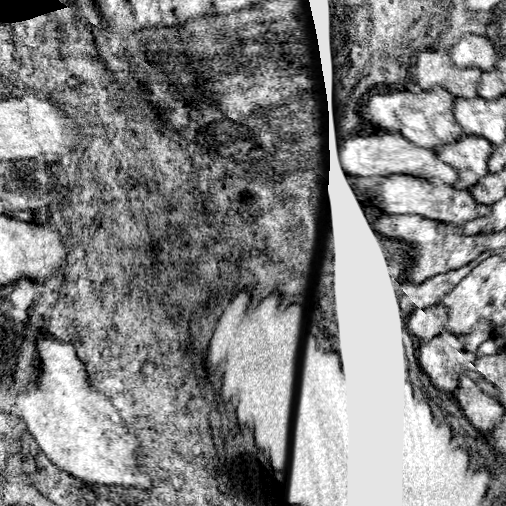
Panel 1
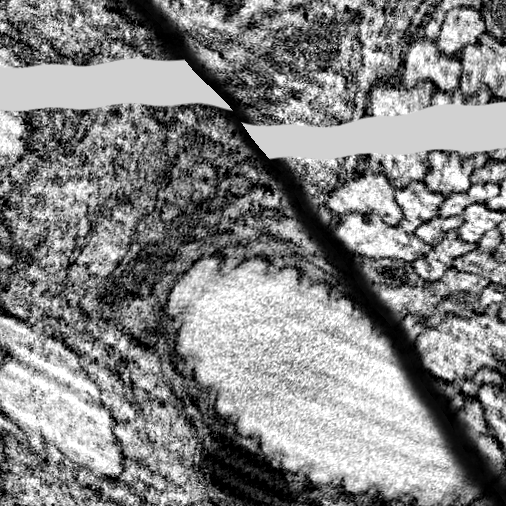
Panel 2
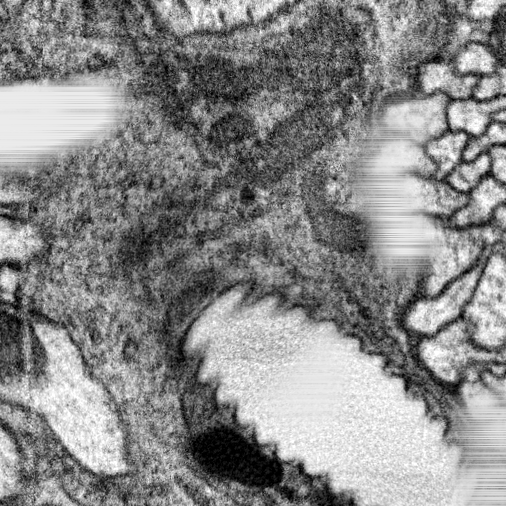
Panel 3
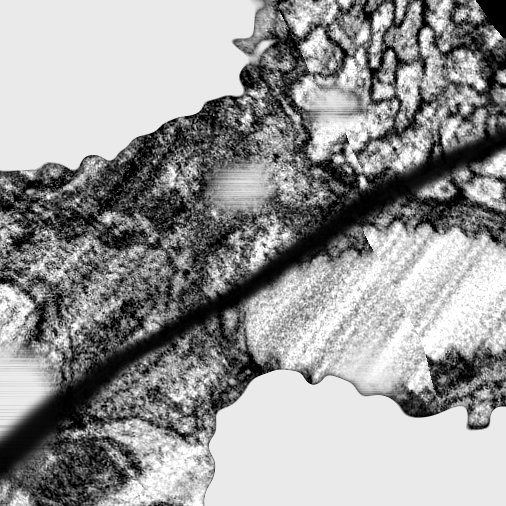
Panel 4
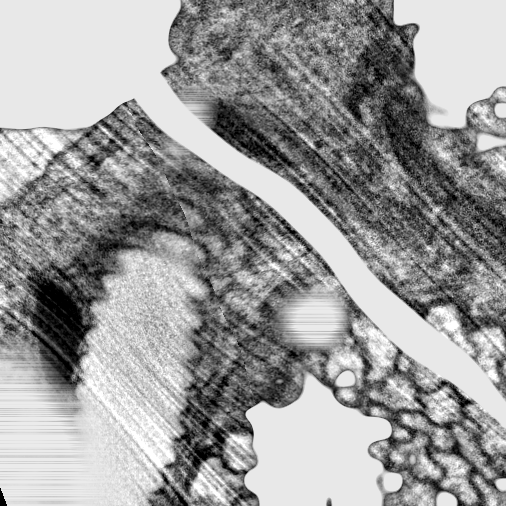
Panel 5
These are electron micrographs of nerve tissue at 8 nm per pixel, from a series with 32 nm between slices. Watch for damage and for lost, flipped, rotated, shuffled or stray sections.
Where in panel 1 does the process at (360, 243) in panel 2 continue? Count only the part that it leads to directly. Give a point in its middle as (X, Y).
(420, 198)

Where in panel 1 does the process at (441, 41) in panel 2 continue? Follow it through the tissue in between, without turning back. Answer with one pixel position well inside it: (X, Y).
(474, 51)

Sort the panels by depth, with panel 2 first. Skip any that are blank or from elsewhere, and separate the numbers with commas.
2, 5, 4, 3, 1

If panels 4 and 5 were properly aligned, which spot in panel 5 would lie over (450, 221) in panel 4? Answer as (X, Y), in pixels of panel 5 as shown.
(170, 484)

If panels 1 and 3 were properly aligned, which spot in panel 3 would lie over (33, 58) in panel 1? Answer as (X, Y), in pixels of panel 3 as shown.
(58, 34)

